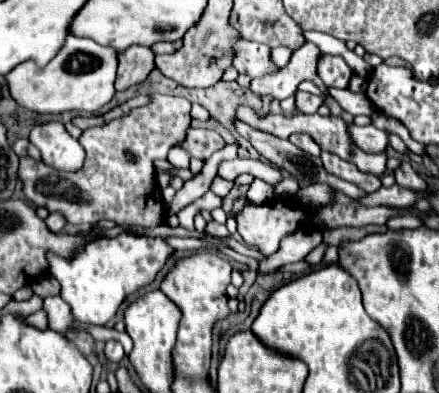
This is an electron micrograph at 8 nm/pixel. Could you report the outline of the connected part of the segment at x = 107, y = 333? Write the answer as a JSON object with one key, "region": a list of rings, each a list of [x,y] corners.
{"region":[[[90,327],[88,333],[92,333],[92,337],[94,337],[96,341],[114,340],[122,343],[126,356],[129,356],[133,348],[131,337],[126,332],[116,331],[114,327]]]}

